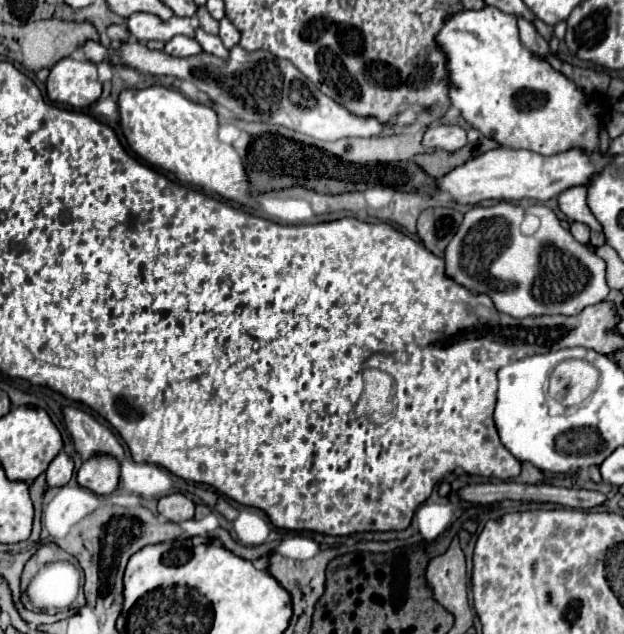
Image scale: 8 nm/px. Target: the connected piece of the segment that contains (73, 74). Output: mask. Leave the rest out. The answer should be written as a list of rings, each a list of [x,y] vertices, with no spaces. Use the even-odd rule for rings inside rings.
[[[72,57],[62,59],[50,71],[50,77],[46,81],[46,93],[48,99],[54,103],[64,103],[74,109],[90,107],[98,101],[102,93],[96,65]]]

